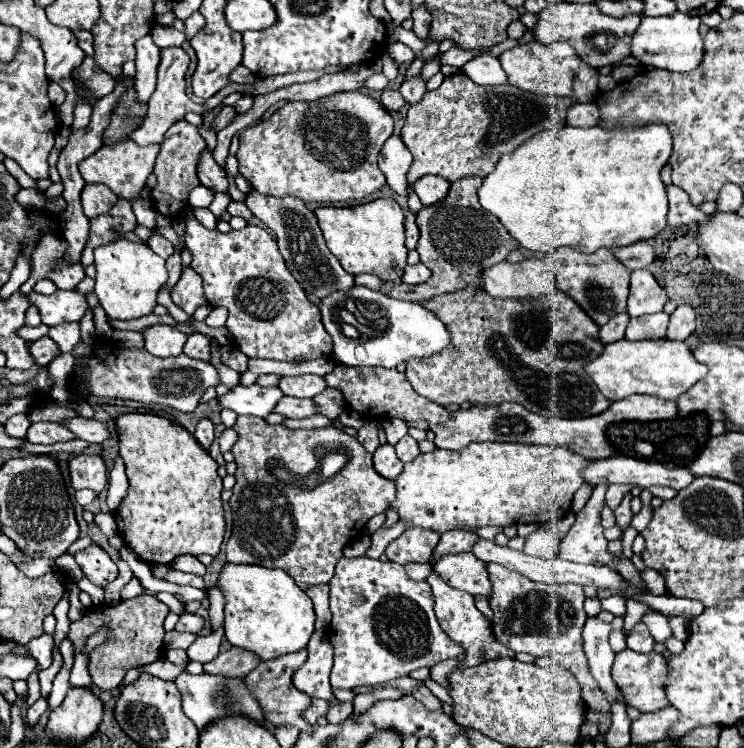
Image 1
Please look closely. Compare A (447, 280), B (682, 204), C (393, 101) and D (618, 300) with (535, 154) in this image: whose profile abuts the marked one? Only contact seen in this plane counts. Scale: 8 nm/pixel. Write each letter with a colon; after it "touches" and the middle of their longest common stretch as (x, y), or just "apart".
A: touches (494, 214)
B: touches (667, 206)
C: apart
D: touches (579, 249)

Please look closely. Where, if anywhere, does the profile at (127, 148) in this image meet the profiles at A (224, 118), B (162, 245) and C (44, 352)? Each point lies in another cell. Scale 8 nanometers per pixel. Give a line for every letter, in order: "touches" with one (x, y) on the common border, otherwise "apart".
A: apart
B: apart
C: apart

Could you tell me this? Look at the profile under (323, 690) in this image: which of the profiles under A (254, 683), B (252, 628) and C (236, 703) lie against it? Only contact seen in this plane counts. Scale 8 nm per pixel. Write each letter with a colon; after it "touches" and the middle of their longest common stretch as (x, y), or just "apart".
A: touches (294, 672)
B: touches (309, 639)
C: apart

